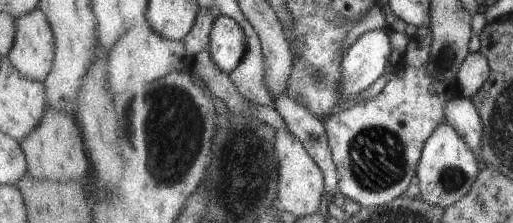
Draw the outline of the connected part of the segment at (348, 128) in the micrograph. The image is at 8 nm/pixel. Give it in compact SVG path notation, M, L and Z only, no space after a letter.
M419 27L409 39L409 46L419 46L419 48L409 48L407 56L404 56L405 78L390 77L377 96L361 104L357 103L346 111L331 113L323 118L332 155L339 171L340 192L361 204L361 207L378 207L405 194L410 184L417 179L418 166L426 140L440 124L447 123L445 107L450 99L444 93L443 88L451 82L440 79L428 69L431 58L430 48L433 43L434 36L431 27Z

